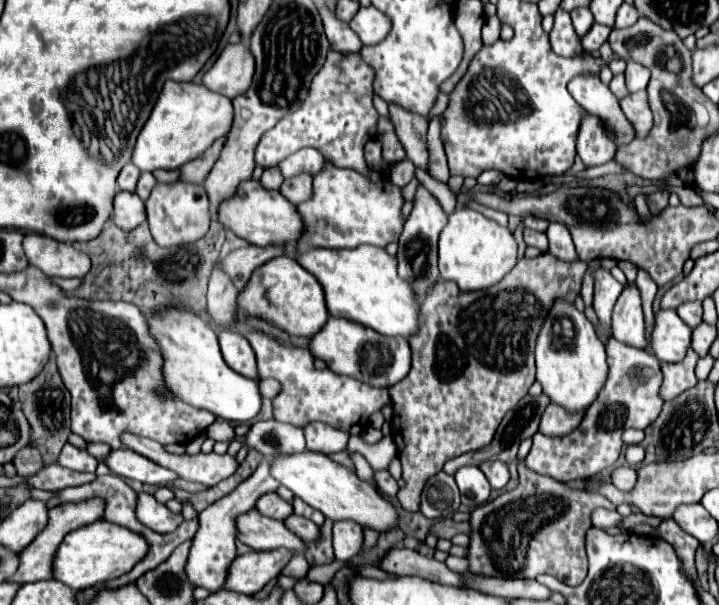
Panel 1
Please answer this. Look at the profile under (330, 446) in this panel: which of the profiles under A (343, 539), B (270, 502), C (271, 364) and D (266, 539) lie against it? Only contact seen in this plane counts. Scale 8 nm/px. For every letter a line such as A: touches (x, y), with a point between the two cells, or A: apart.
A: apart
B: apart
C: touches (325, 423)
D: apart

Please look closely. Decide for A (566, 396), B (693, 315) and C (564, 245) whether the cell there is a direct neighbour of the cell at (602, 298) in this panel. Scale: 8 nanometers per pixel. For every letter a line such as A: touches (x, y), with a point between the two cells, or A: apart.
A: touches (597, 336)
B: apart
C: apart

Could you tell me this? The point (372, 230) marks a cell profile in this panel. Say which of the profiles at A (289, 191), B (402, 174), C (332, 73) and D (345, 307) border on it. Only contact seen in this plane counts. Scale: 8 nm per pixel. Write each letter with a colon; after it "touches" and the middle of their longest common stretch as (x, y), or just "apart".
A: touches (312, 193)
B: touches (392, 183)
C: touches (355, 171)
D: touches (343, 248)

